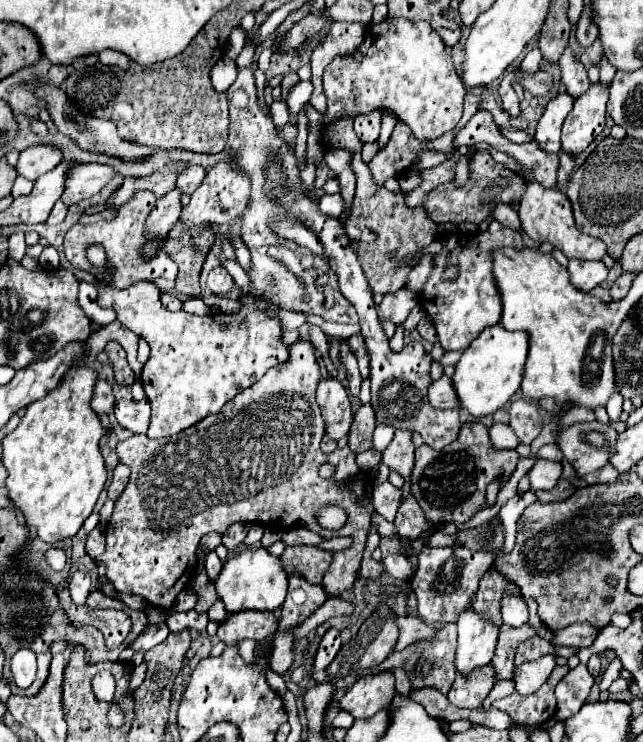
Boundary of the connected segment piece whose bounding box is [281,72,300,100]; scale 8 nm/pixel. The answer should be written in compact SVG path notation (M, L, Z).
M288 72L284 74L282 83L281 83L281 97L286 100L290 89L299 82L299 77L296 72Z

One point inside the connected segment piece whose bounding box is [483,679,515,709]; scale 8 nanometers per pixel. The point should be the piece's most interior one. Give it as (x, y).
(503, 688)

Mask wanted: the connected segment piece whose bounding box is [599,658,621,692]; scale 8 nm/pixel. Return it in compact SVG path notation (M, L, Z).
M615 658L615 660L607 666L607 672L603 674L603 682L599 684L601 692L603 692L603 690L607 690L607 688L611 686L611 682L619 678L619 674L621 674L621 660L619 660L619 658Z

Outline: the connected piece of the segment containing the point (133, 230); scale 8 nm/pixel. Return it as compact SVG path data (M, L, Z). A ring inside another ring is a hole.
M137 190L125 204L121 206L109 206L109 210L115 212L115 216L111 220L103 220L103 222L95 222L95 224L75 224L63 240L65 246L65 256L67 260L81 270L89 270L87 260L85 260L85 248L91 244L101 244L107 252L107 258L111 262L111 266L115 266L115 278L111 278L111 282L115 282L115 288L123 288L123 286L131 286L133 282L139 280L148 280L155 282L159 278L165 280L173 280L177 276L177 264L167 256L163 251L157 253L153 258L145 260L141 256L141 248L145 246L147 238L145 235L145 222L153 206L157 202L157 196L149 190Z

